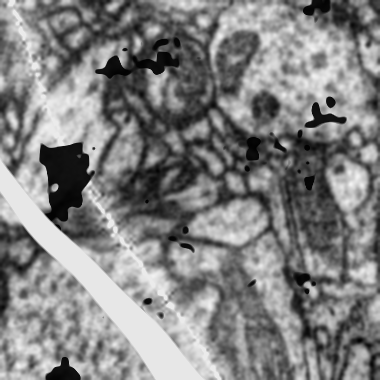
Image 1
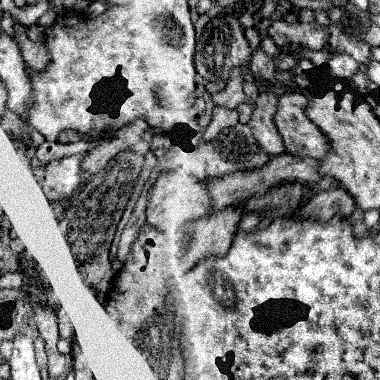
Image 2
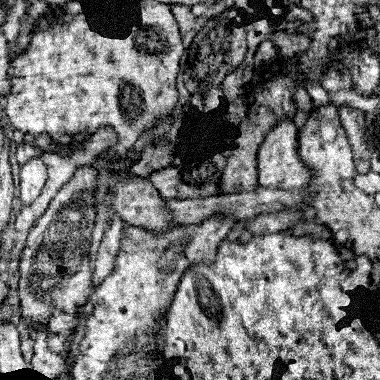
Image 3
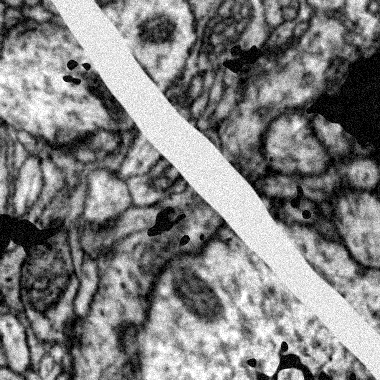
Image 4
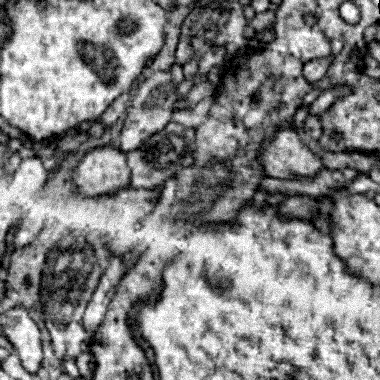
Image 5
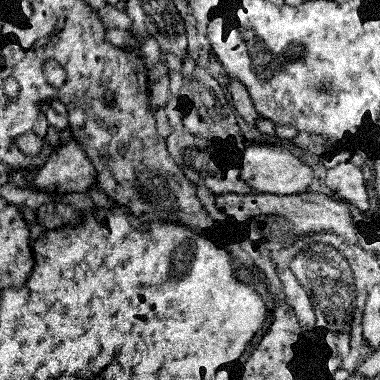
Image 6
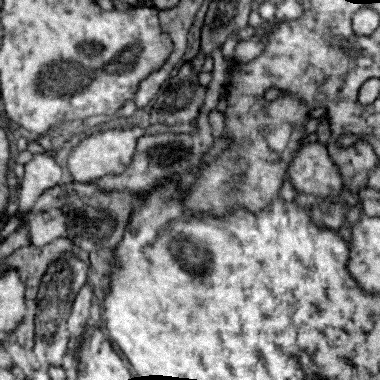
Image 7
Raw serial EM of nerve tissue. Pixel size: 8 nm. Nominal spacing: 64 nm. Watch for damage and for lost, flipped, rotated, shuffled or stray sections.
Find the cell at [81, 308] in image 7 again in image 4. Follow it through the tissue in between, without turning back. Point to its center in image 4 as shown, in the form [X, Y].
[88, 285]

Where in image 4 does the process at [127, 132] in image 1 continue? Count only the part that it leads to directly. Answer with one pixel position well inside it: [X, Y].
[289, 149]

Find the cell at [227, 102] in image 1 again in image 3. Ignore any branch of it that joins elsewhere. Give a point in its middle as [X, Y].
[117, 68]

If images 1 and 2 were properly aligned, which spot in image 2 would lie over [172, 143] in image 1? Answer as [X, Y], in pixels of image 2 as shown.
[244, 119]

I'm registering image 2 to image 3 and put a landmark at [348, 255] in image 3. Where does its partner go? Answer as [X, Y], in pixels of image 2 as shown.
[370, 233]

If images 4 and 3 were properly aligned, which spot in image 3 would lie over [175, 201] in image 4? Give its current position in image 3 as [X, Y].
[199, 197]

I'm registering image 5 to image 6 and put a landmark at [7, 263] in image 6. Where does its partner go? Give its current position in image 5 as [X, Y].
[364, 259]

